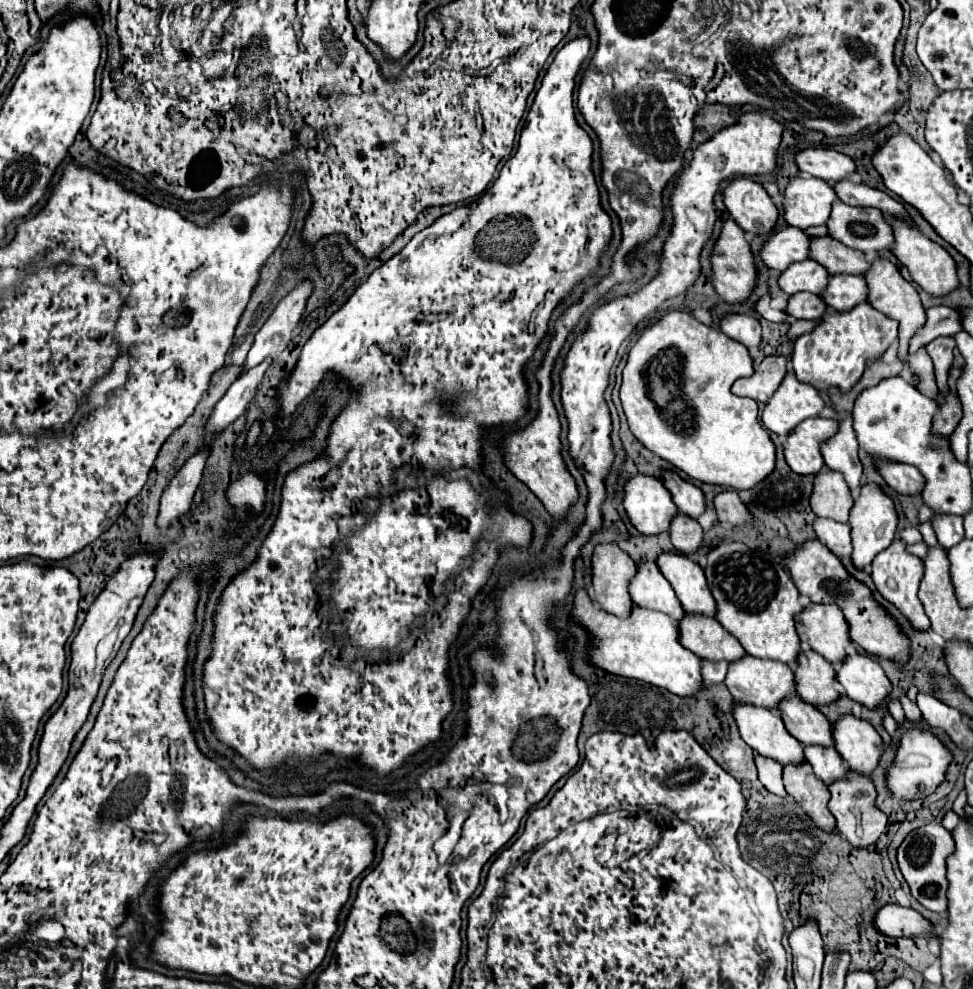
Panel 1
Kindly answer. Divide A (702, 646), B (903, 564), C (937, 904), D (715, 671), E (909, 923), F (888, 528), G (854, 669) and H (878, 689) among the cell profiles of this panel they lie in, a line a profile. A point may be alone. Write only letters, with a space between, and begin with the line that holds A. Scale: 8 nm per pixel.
A
B
C
D
E
F
G H

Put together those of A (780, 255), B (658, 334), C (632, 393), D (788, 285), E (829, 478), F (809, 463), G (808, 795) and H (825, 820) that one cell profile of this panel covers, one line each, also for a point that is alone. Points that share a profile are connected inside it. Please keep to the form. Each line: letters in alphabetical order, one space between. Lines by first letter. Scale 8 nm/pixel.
A
B C
D
E
F
G H

